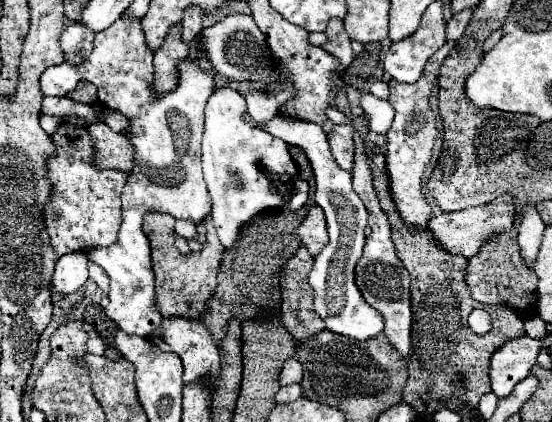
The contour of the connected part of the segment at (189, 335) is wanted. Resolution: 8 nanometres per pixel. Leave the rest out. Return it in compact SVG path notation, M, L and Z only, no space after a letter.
M164 317L164 321L158 325L158 329L152 331L150 341L162 349L162 351L172 351L182 359L184 365L184 383L192 383L204 375L210 375L212 389L218 383L218 373L220 373L220 355L218 347L212 339L212 333L202 325L200 319L186 319L186 317Z

